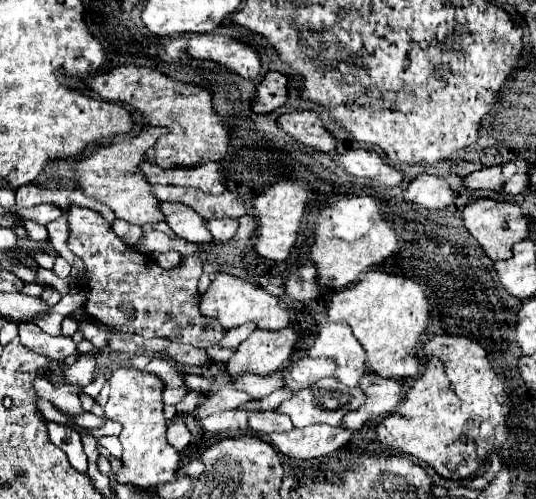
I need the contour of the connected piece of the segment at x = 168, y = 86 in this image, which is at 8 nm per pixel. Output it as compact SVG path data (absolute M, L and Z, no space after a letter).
M121 65L110 68L102 75L88 77L86 85L102 99L118 101L138 109L150 125L168 127L170 133L162 135L148 159L164 169L196 167L208 161L222 161L230 147L230 127L212 107L212 95L202 85L188 85L148 67Z

